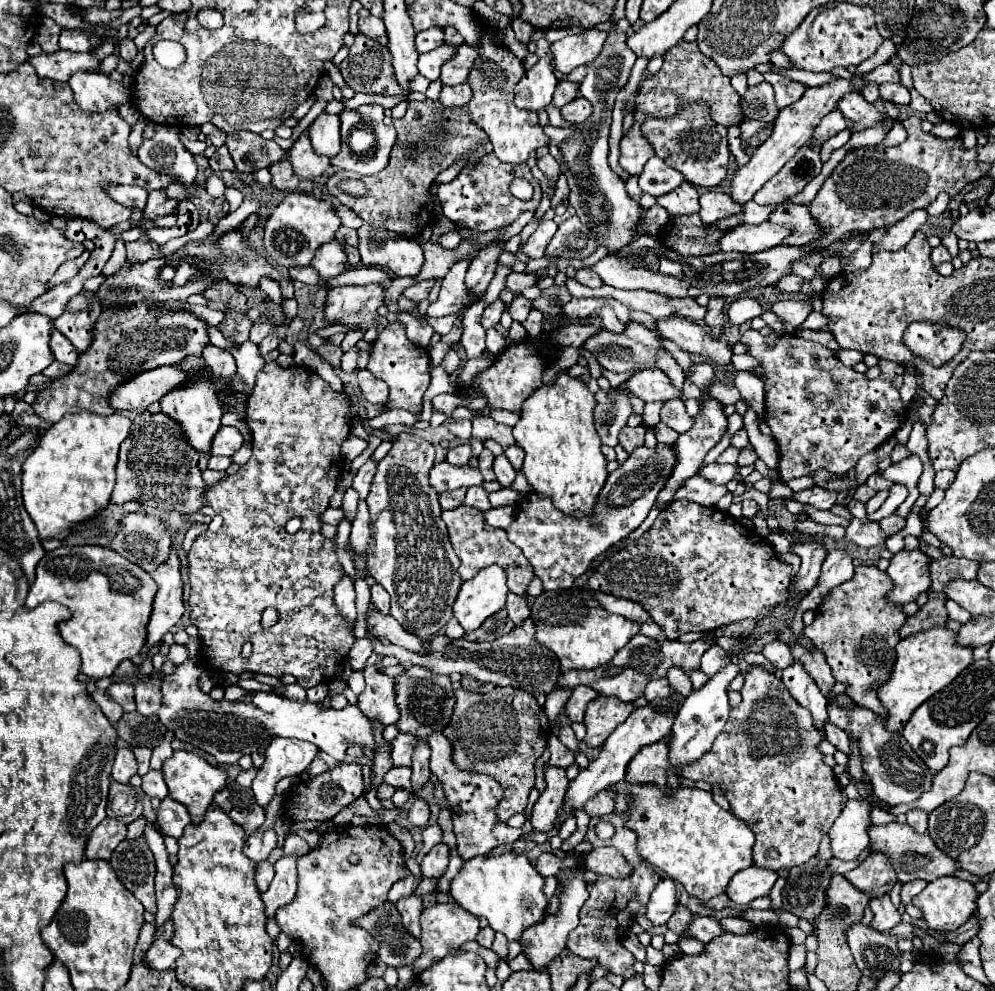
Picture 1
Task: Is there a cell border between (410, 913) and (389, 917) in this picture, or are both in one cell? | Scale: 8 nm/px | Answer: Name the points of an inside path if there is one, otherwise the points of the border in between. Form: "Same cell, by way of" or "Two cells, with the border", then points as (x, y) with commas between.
Two cells, with the border (396, 903), (397, 909), (401, 914), (401, 919), (403, 925), (405, 926), (405, 929), (408, 929), (414, 935), (414, 937), (420, 938)

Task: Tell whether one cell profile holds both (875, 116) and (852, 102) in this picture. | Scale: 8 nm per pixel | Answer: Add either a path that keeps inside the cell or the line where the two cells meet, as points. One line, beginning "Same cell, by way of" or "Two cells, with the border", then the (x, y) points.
Same cell, by way of (864, 109)

